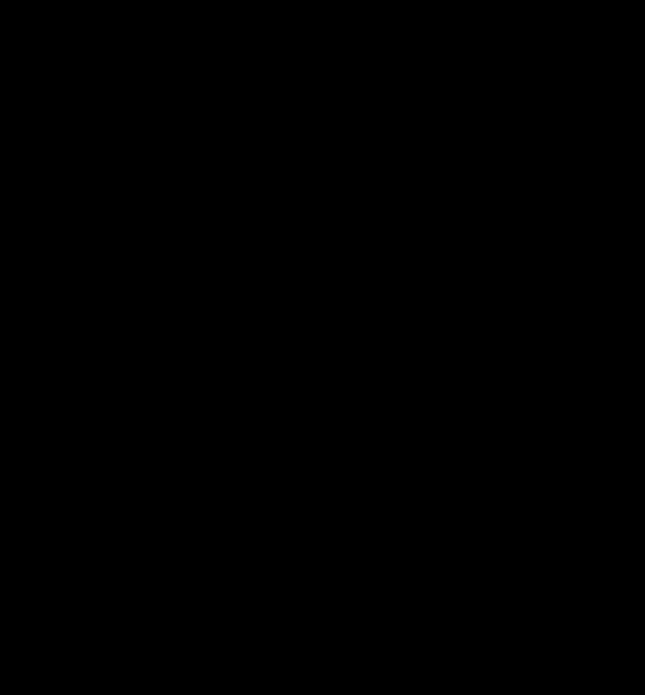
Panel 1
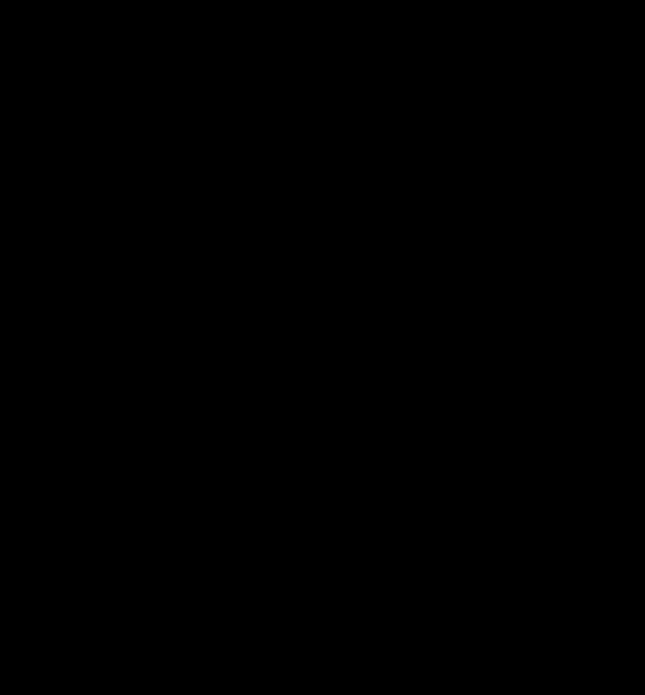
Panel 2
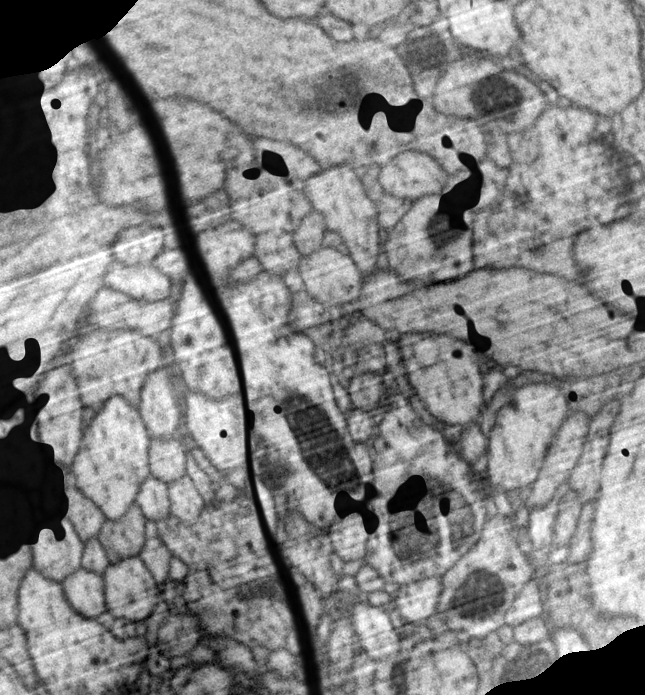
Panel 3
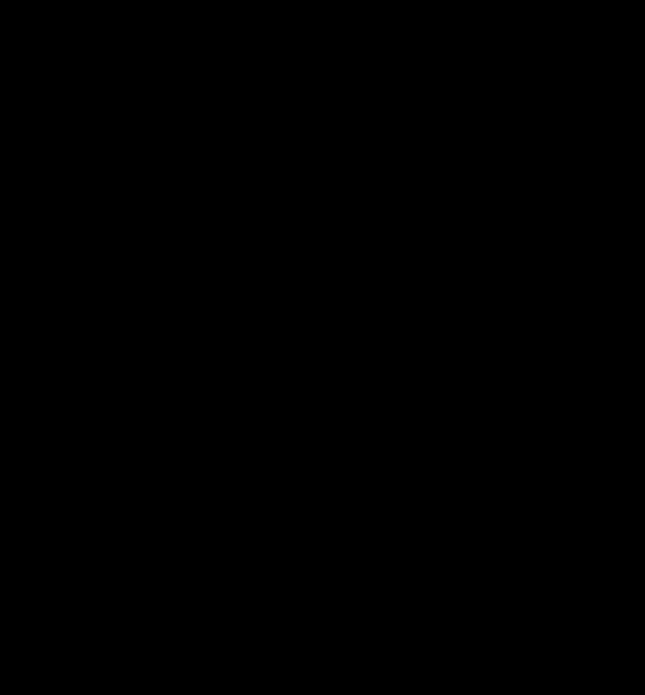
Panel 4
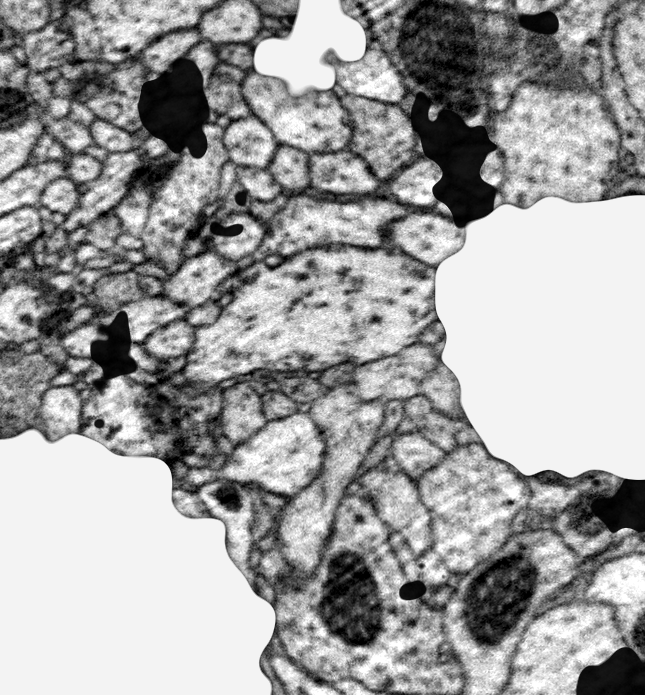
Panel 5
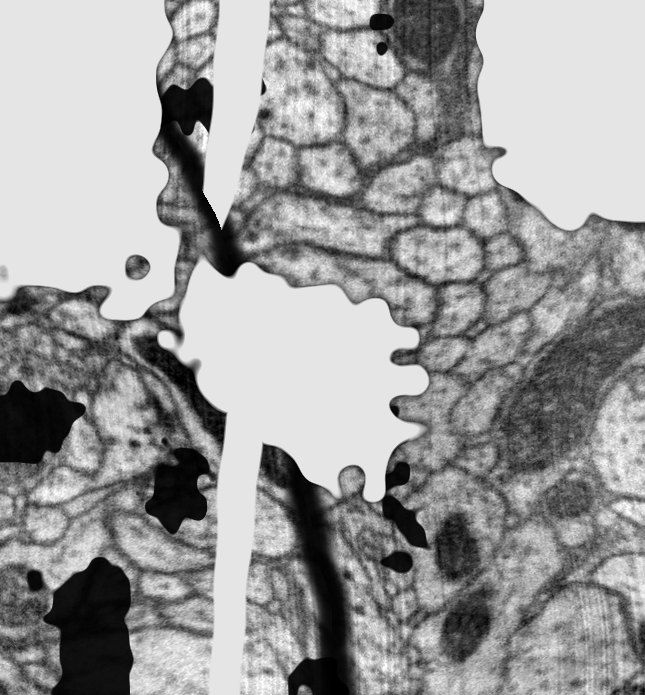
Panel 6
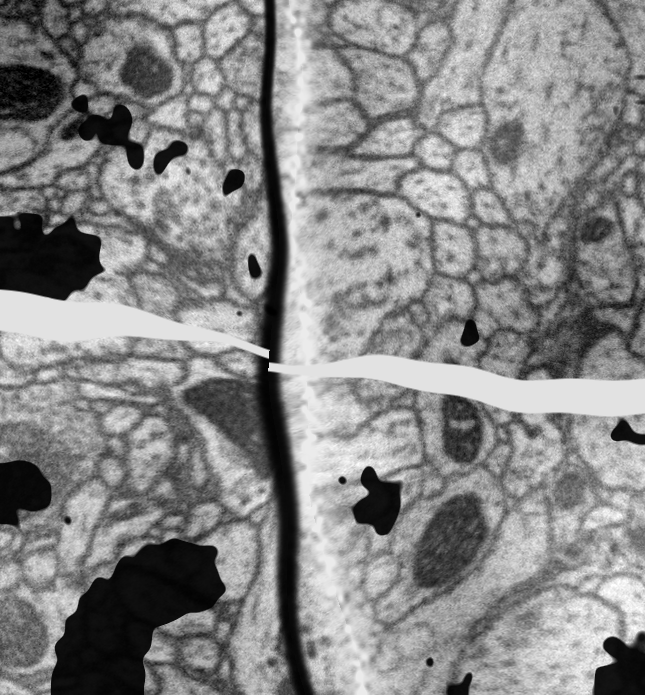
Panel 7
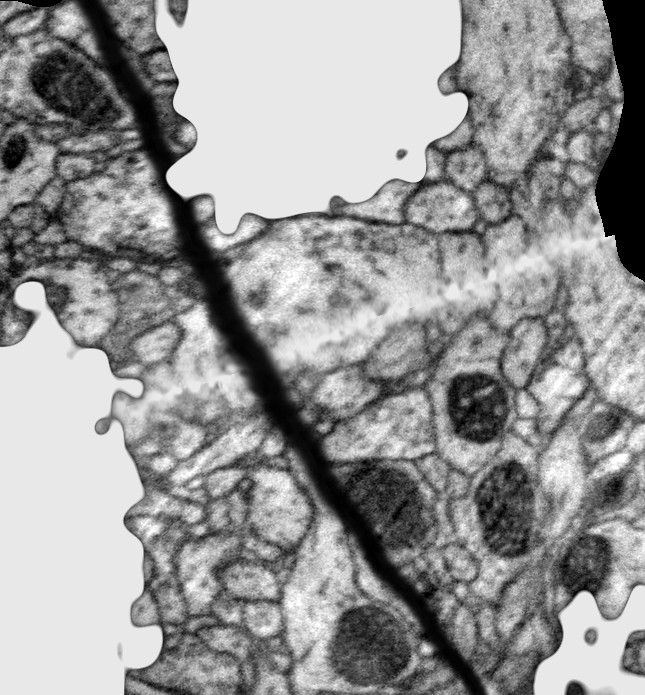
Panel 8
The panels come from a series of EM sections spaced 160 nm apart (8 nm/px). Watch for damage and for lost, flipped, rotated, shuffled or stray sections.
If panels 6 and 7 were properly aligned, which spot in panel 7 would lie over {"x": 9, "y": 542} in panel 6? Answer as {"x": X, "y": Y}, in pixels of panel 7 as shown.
{"x": 3, "y": 572}

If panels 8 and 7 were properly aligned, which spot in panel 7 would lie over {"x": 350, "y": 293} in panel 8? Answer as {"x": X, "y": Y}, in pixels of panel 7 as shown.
{"x": 355, "y": 263}

